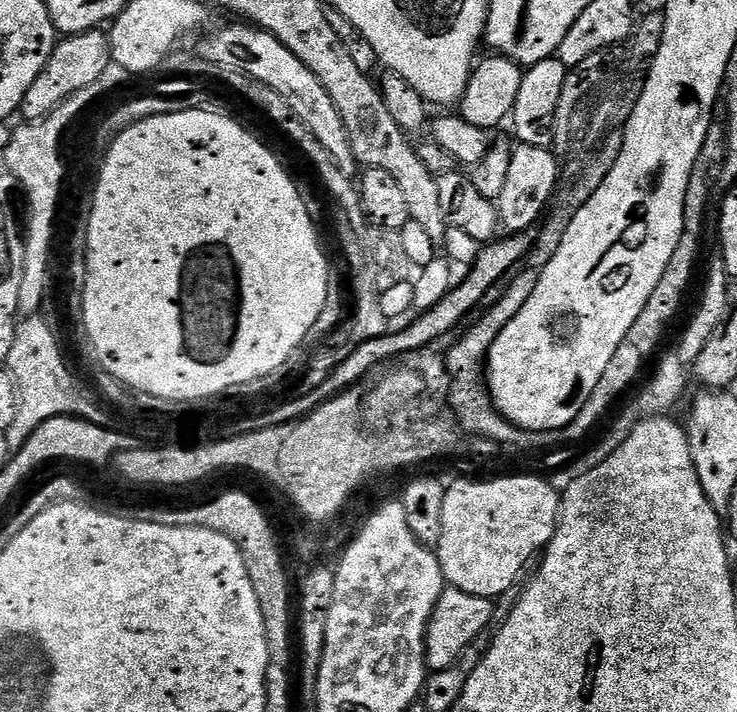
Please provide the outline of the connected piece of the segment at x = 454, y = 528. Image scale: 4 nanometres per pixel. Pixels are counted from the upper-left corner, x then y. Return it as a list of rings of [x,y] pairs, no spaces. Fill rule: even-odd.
[[[500,476],[497,480],[456,480],[453,484],[449,483],[444,489],[444,501],[442,502],[442,538],[434,549],[445,581],[451,587],[462,590],[471,596],[497,598],[496,596],[502,595],[503,592],[510,591],[512,583],[519,578],[520,571],[531,562],[532,556],[539,557],[552,540],[560,519],[561,499],[561,493],[556,492],[547,479],[539,480],[536,476]]]

